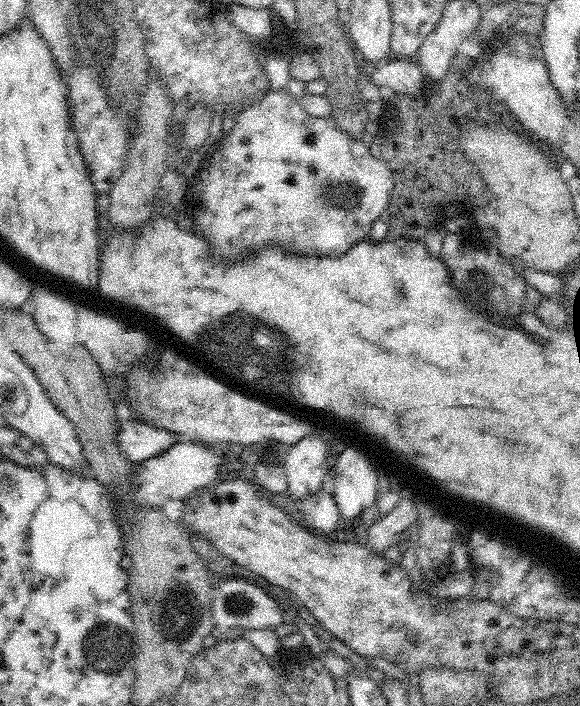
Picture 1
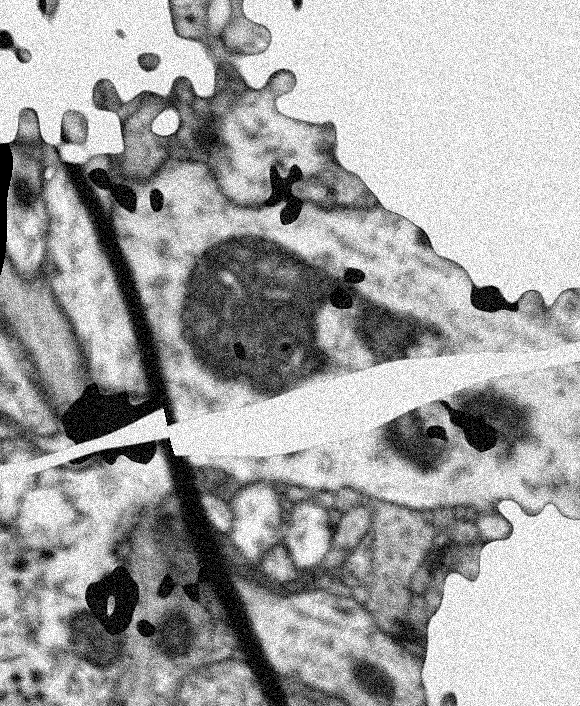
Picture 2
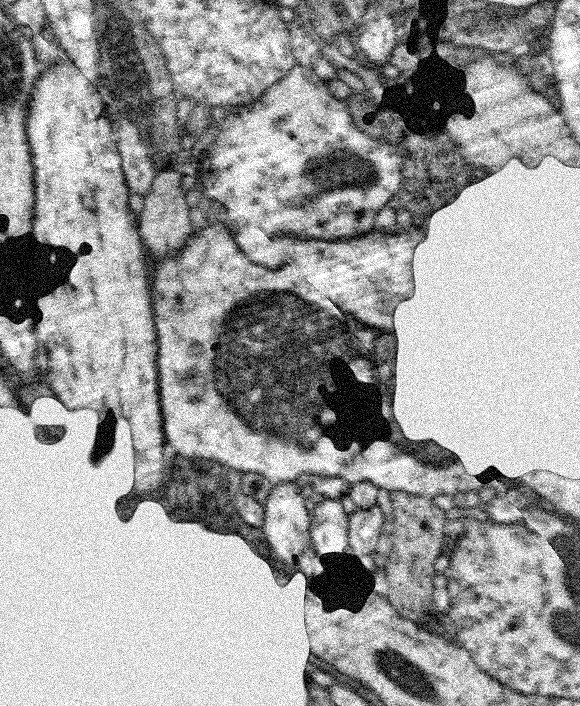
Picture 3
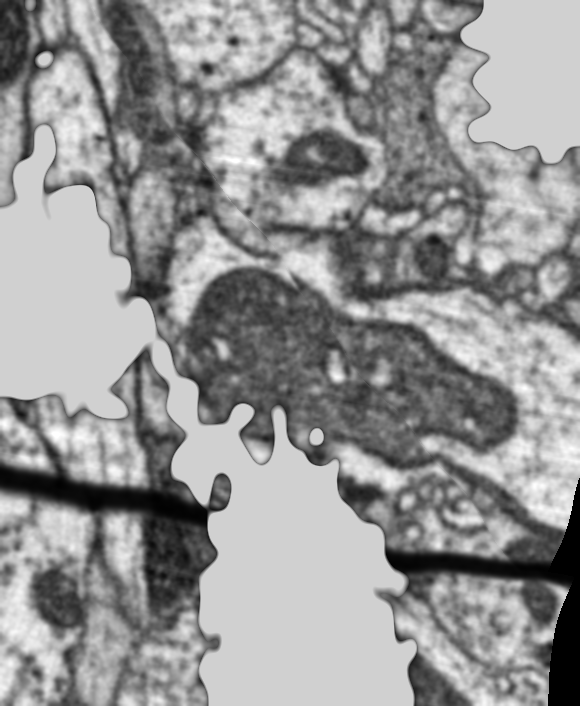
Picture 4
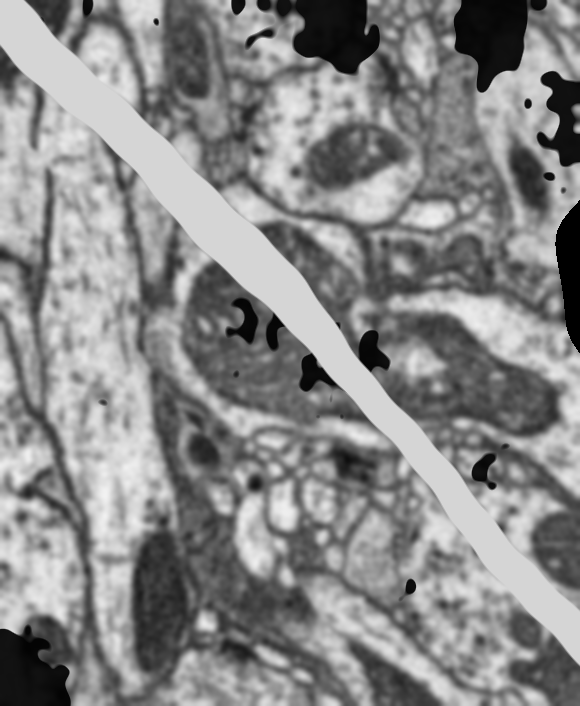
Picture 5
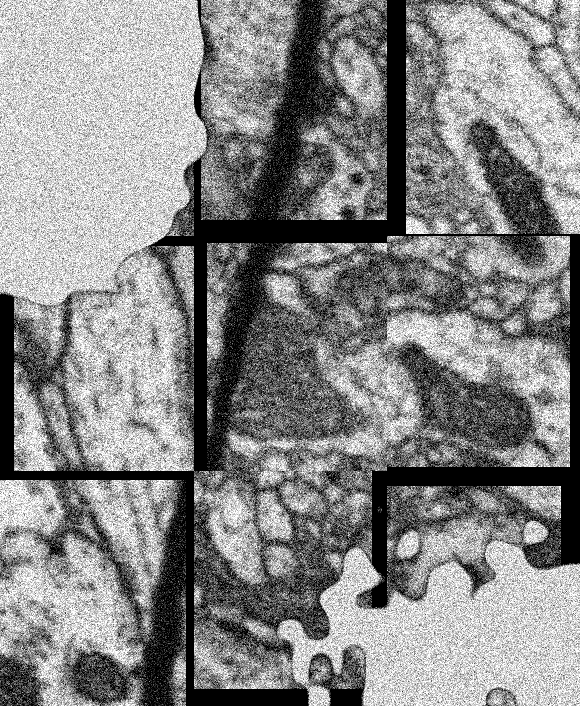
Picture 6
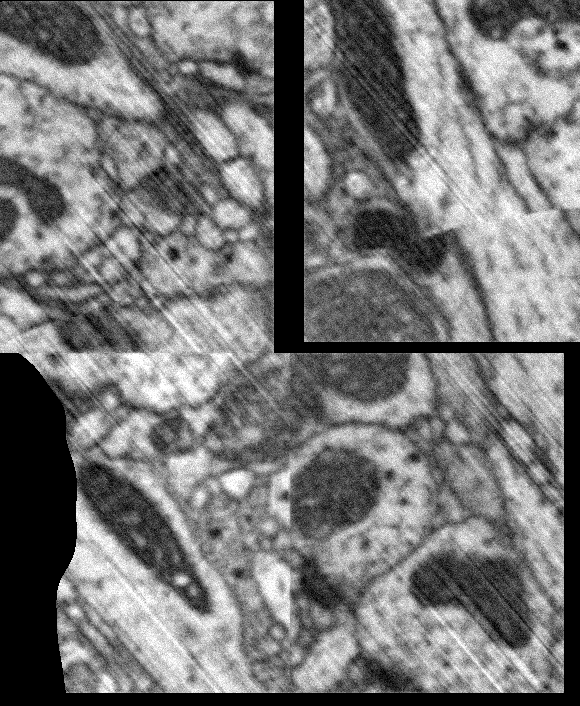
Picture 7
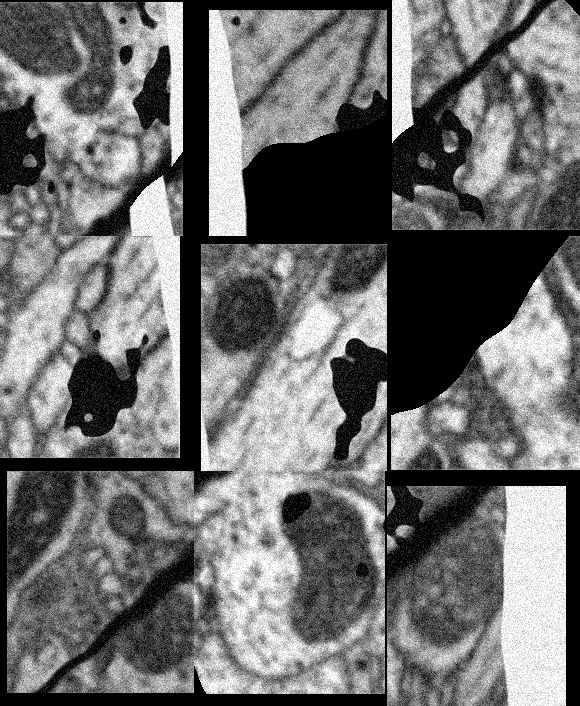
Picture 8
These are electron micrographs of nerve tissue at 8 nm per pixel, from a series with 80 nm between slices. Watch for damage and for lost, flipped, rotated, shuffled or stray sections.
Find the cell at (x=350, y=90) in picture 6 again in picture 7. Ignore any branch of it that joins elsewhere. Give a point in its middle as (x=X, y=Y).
(x=288, y=605)

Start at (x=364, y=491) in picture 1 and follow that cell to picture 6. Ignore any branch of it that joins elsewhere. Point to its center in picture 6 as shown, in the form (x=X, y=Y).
(x=275, y=519)

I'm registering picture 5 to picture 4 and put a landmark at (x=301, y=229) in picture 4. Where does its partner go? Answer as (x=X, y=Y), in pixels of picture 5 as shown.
(x=348, y=212)

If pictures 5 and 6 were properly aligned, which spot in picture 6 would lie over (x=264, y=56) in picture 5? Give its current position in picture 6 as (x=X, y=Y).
(x=264, y=102)

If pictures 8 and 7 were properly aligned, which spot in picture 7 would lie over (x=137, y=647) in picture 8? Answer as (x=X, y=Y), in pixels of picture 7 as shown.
(x=343, y=512)

